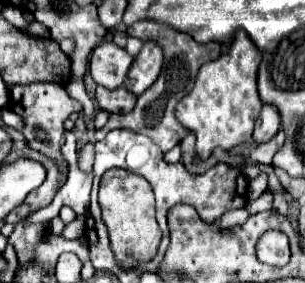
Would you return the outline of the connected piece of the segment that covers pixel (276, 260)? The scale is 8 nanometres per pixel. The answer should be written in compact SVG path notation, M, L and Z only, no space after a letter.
M267 231L261 235L257 241L257 259L261 263L273 265L273 267L283 267L289 261L289 241L285 233L281 231Z

